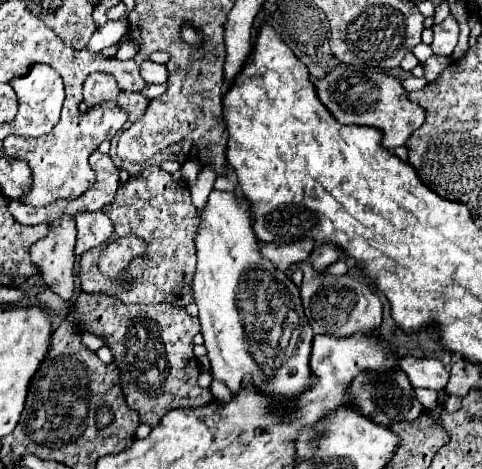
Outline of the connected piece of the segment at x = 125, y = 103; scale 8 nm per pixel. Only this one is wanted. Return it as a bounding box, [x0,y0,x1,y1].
[117,93,149,127]

